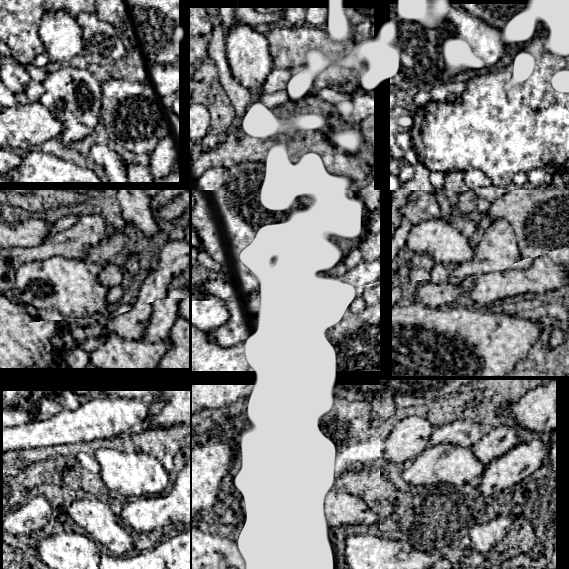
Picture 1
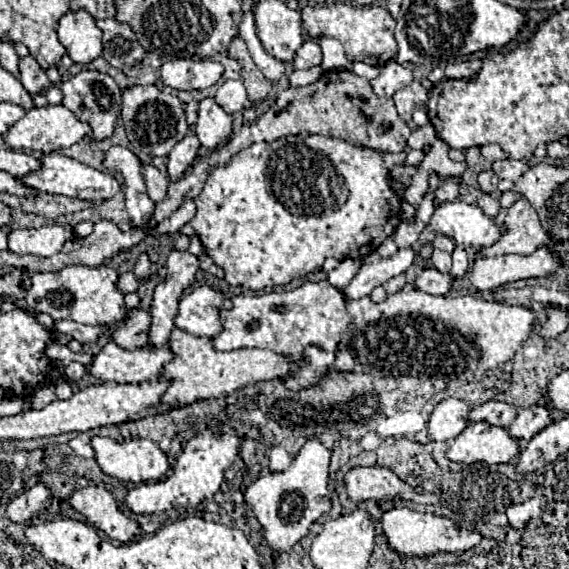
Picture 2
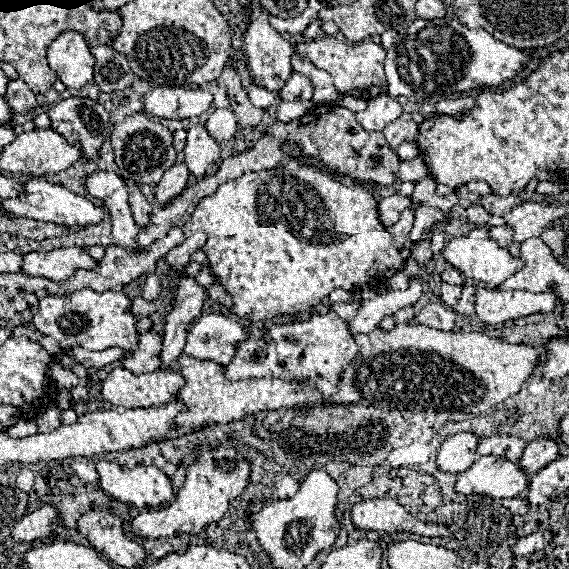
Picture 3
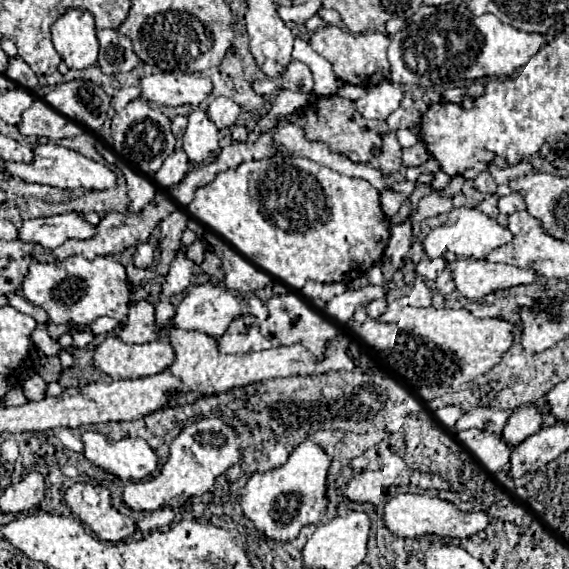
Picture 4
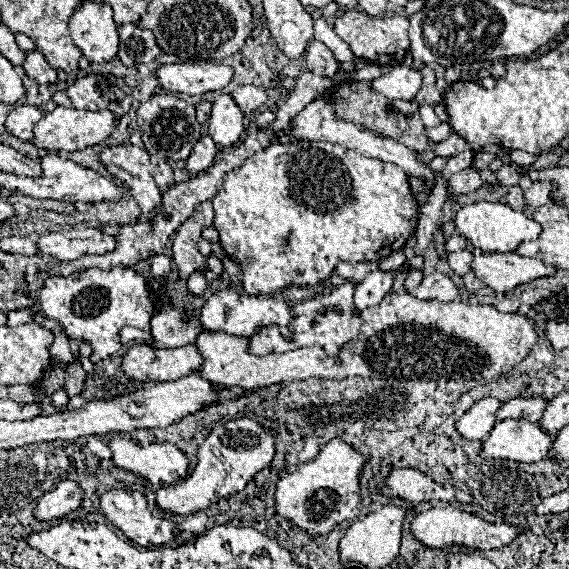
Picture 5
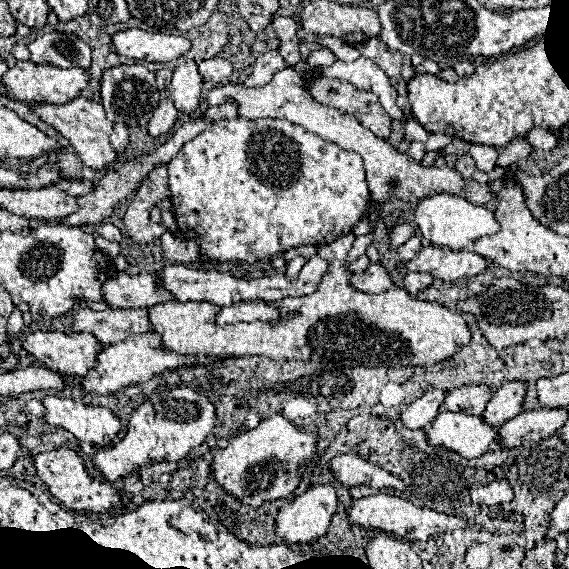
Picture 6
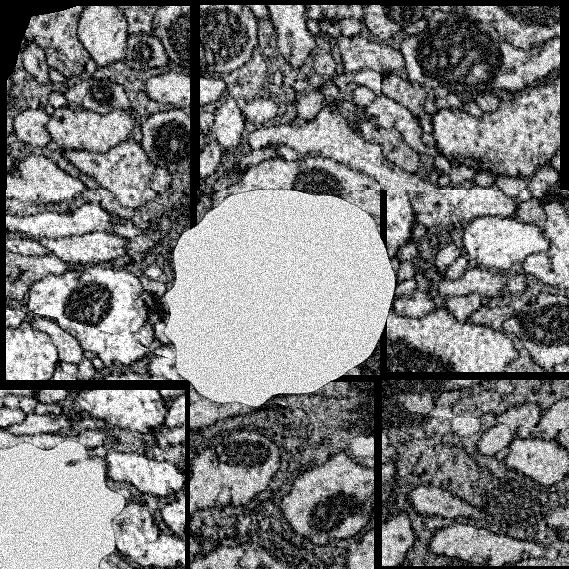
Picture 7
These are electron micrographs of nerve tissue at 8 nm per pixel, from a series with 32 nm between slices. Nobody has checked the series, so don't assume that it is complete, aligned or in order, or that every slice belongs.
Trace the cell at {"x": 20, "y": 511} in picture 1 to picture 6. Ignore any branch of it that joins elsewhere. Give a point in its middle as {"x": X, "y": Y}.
{"x": 0, "y": 455}

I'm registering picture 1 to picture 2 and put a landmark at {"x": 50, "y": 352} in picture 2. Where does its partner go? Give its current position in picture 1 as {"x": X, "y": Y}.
{"x": 52, "y": 339}

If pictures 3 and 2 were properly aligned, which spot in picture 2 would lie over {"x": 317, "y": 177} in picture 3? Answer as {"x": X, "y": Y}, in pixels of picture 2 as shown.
{"x": 328, "y": 145}

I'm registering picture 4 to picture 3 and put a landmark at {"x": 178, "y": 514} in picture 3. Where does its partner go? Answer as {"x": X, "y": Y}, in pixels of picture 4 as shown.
{"x": 162, "y": 489}

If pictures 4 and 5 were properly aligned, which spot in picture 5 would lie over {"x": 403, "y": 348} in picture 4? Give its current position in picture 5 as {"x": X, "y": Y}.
{"x": 438, "y": 340}

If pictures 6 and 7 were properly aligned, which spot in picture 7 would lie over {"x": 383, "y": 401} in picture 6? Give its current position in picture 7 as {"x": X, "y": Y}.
{"x": 454, "y": 432}

